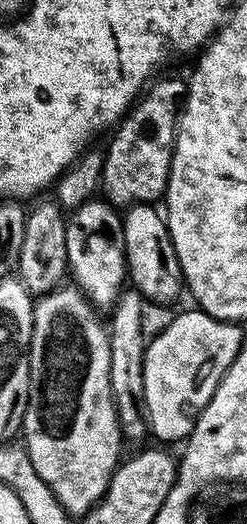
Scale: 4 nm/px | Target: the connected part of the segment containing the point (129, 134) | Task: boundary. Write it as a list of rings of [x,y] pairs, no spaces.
[[[160,77],[142,92],[133,108],[121,118],[112,130],[109,149],[104,150],[105,162],[99,189],[104,200],[114,207],[157,203],[165,196],[173,145],[177,141],[179,106],[187,92],[187,85],[182,78],[180,81],[177,77]]]

